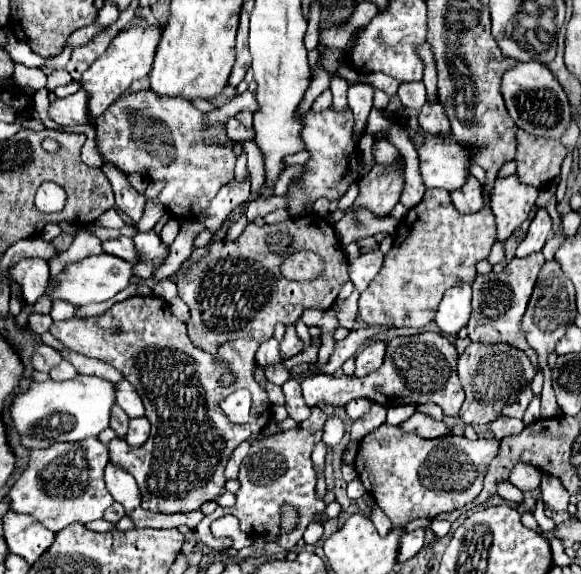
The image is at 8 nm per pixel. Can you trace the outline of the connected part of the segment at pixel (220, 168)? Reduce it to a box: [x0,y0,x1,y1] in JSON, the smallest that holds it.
[94,90,236,220]

